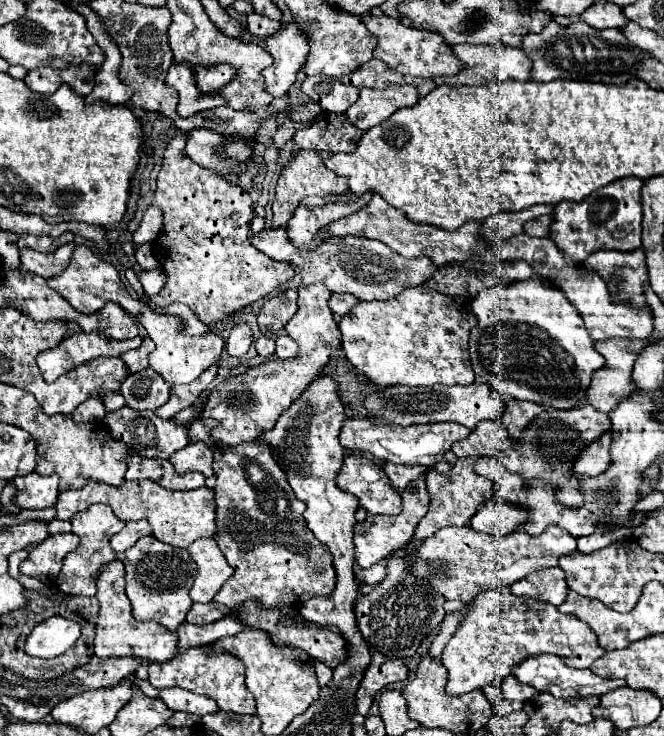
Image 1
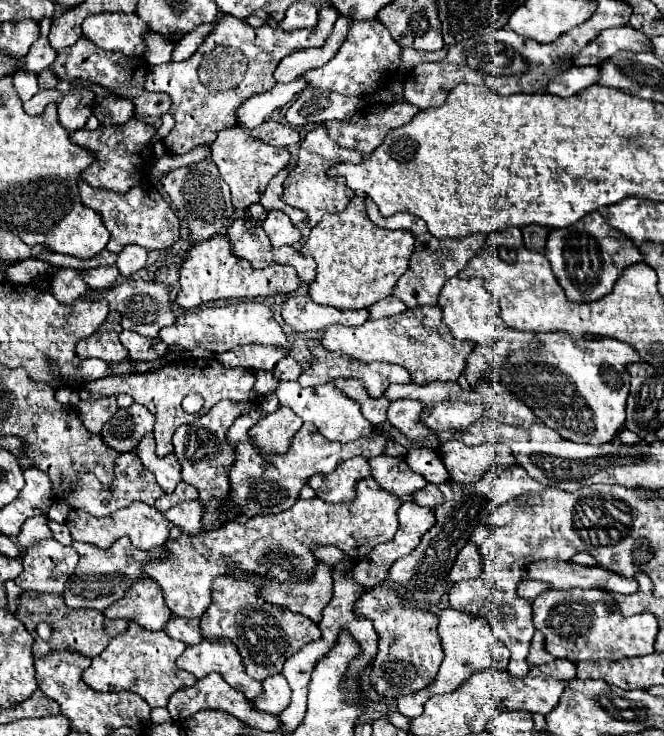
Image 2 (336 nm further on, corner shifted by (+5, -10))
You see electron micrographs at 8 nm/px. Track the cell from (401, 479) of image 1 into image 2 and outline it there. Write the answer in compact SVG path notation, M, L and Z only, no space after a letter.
M426 484L422 490L414 492L412 496L414 496L414 504L418 504L418 506L434 508L436 504L442 502L442 494L440 494L440 490L434 484Z

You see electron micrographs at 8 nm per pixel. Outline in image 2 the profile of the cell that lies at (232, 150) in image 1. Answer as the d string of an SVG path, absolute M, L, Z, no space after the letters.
M232 126L222 132L218 132L218 138L212 142L212 160L220 170L220 176L230 186L232 192L232 204L234 208L248 208L256 202L260 202L260 196L268 182L288 164L290 154L286 148L270 146L260 140L252 140L248 136L248 130L242 126Z

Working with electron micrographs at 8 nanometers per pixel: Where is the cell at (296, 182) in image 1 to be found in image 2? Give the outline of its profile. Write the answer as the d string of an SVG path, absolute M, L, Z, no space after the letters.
M318 126L318 128L310 130L306 134L306 138L302 140L300 148L298 148L296 168L288 174L288 178L284 182L284 192L282 192L284 204L306 212L306 224L310 228L314 228L314 224L318 224L318 220L322 220L322 218L326 218L330 214L342 212L348 206L348 202L354 198L354 192L348 186L326 178L326 172L336 164L342 164L342 162L356 164L360 160L362 160L360 152L346 150L346 148L338 146L334 140L330 140L324 126Z

